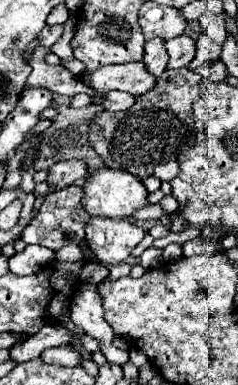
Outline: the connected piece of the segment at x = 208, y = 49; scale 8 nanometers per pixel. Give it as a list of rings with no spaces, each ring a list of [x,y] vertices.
[[[200,34],[200,38],[196,40],[196,58],[194,58],[194,62],[190,64],[190,68],[196,68],[196,66],[200,66],[202,62],[206,62],[206,60],[210,60],[210,58],[214,58],[214,56],[220,56],[220,50],[222,50],[222,46],[220,44],[216,44],[208,34]]]

